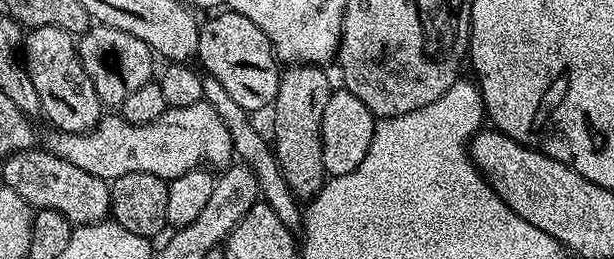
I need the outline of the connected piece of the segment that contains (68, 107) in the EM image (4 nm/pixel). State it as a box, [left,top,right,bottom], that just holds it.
[24,26,104,134]

